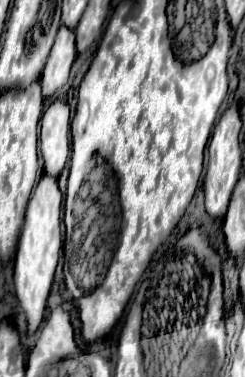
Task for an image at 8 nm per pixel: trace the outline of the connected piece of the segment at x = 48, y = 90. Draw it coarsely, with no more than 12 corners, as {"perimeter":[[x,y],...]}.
{"perimeter":[[62,25],[40,79],[44,97],[66,85],[76,59],[74,31]]}

